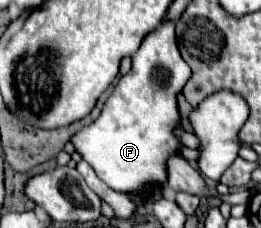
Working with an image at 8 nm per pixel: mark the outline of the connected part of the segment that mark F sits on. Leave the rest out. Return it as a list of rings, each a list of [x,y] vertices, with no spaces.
[[[163,20],[131,56],[131,70],[115,84],[101,116],[73,136],[75,150],[109,188],[137,192],[149,182],[165,182],[167,156],[179,152],[179,140],[173,136],[173,128],[179,122],[175,96],[183,90],[189,76],[191,68],[177,48],[175,22]]]

